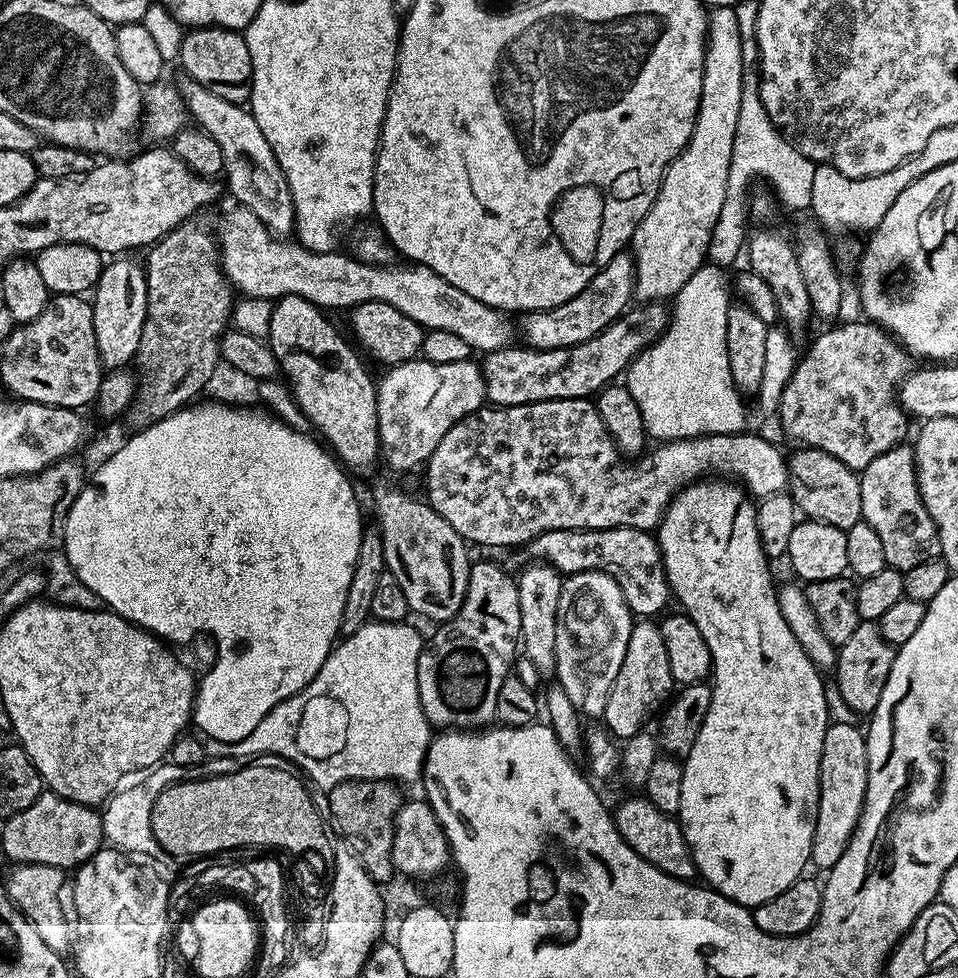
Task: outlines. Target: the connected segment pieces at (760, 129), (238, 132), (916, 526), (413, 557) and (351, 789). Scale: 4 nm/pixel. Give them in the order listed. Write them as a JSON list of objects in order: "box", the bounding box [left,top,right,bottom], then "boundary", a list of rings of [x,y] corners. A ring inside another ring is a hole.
[{"box":[708,70,812,264],"boundary":[[[756,70],[745,71],[742,86],[742,106],[738,110],[738,126],[734,130],[734,150],[728,175],[726,202],[722,202],[722,214],[714,222],[714,234],[710,234],[708,260],[716,264],[732,264],[736,251],[741,251],[740,227],[744,224],[744,203],[747,202],[748,187],[756,179],[765,180],[776,191],[775,199],[788,208],[804,208],[812,200],[812,161],[806,159],[793,144],[770,122],[766,106],[760,97],[760,73]]]},{"box":[178,78,296,238],"boundary":[[[187,78],[181,79],[178,87],[180,97],[188,107],[188,115],[193,121],[197,120],[199,131],[210,134],[214,142],[222,149],[222,162],[224,163],[223,179],[228,179],[228,188],[237,205],[250,210],[262,223],[269,228],[273,236],[288,238],[293,235],[296,226],[296,215],[294,214],[294,202],[290,194],[290,186],[286,182],[286,174],[282,174],[282,166],[278,166],[278,158],[274,158],[274,150],[270,150],[270,142],[266,142],[266,134],[254,122],[251,111],[244,104],[226,102],[226,98],[218,98],[206,86]]]},{"box":[860,443,938,572],"boundary":[[[907,443],[899,444],[896,448],[886,450],[886,454],[878,454],[870,466],[860,472],[862,486],[862,520],[878,533],[882,542],[882,551],[886,553],[886,562],[890,568],[898,568],[901,572],[910,570],[910,566],[918,566],[918,562],[933,559],[938,548],[936,527],[920,497],[916,481],[916,458],[913,449]]]},{"box":[372,482,472,624],"boundary":[[[386,482],[375,484],[372,490],[372,502],[380,522],[378,531],[383,542],[385,567],[401,586],[409,611],[434,620],[436,624],[451,620],[461,608],[465,600],[466,586],[469,585],[472,558],[468,556],[470,548],[467,541],[464,541],[461,535],[450,526],[450,522],[446,522],[428,505],[427,501],[421,499],[418,501]]]},{"box":[328,780,404,884],"boundary":[[[348,780],[329,789],[328,810],[332,822],[339,834],[345,839],[345,845],[363,862],[365,870],[372,880],[383,884],[396,874],[393,860],[394,820],[404,802],[399,787],[391,781]]]}]

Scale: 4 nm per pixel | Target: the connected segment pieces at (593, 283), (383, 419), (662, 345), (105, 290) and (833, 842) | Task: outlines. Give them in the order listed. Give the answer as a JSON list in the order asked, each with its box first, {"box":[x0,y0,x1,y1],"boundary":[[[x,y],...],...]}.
[{"box":[518,251,636,348],"boundary":[[[627,251],[619,252],[570,302],[545,312],[523,313],[518,328],[524,331],[525,345],[534,348],[569,348],[594,338],[628,311],[636,290],[636,261]]]},{"box":[376,358,485,472],"boundary":[[[423,358],[407,360],[405,364],[393,364],[384,377],[379,377],[376,390],[378,402],[378,430],[380,431],[380,451],[383,463],[404,472],[407,468],[427,465],[434,454],[438,442],[442,442],[446,430],[454,426],[471,412],[485,407],[484,373],[475,359],[466,362],[442,362],[435,364]]]},{"box":[625,264,748,441],"boundary":[[[705,264],[690,276],[686,285],[673,297],[669,326],[655,344],[649,345],[629,364],[625,385],[642,411],[645,433],[655,441],[691,439],[698,435],[740,433],[748,427],[748,412],[742,402],[743,393],[730,373],[726,354],[726,322],[732,305],[730,284],[716,266]]]},{"box":[90,258,146,370],"boundary":[[[128,258],[109,259],[112,261],[101,267],[90,300],[94,314],[94,342],[98,344],[101,365],[108,370],[125,368],[135,361],[138,342],[142,342],[142,326],[146,322],[145,265],[124,259]]]},{"box":[811,723,868,870],"boundary":[[[829,723],[822,742],[818,818],[814,826],[811,863],[827,870],[842,858],[860,821],[868,781],[868,741],[865,733],[852,724]]]}]

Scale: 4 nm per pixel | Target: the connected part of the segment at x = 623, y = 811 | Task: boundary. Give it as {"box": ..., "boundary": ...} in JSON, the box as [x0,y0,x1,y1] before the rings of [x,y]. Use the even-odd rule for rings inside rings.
{"box":[614,794,697,882],"boundary":[[[637,794],[633,800],[624,800],[614,808],[614,819],[617,830],[630,846],[630,850],[650,862],[650,866],[679,880],[692,882],[697,879],[696,863],[676,816],[667,816],[665,812],[658,810],[658,806],[654,806],[643,795]]]}

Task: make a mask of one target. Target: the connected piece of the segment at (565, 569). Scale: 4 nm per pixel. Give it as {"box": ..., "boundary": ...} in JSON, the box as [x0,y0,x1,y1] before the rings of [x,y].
{"box":[526,528,670,617],"boundary":[[[637,528],[554,530],[531,541],[526,551],[532,555],[529,557],[552,565],[561,574],[604,572],[610,578],[614,578],[633,617],[659,617],[665,611],[663,608],[667,606],[668,600],[670,604],[668,579],[660,557],[660,546],[652,532],[643,532]]]}

